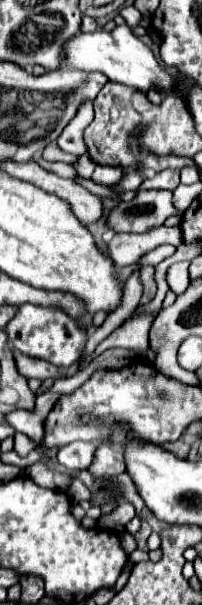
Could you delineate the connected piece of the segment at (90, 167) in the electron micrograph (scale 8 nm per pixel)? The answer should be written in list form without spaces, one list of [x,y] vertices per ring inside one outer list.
[[[84,154],[84,156],[78,158],[78,164],[76,164],[74,168],[76,168],[76,172],[78,172],[82,178],[90,178],[92,172],[94,172],[94,168],[96,168],[96,162],[92,162],[92,158],[90,158],[88,154]]]

